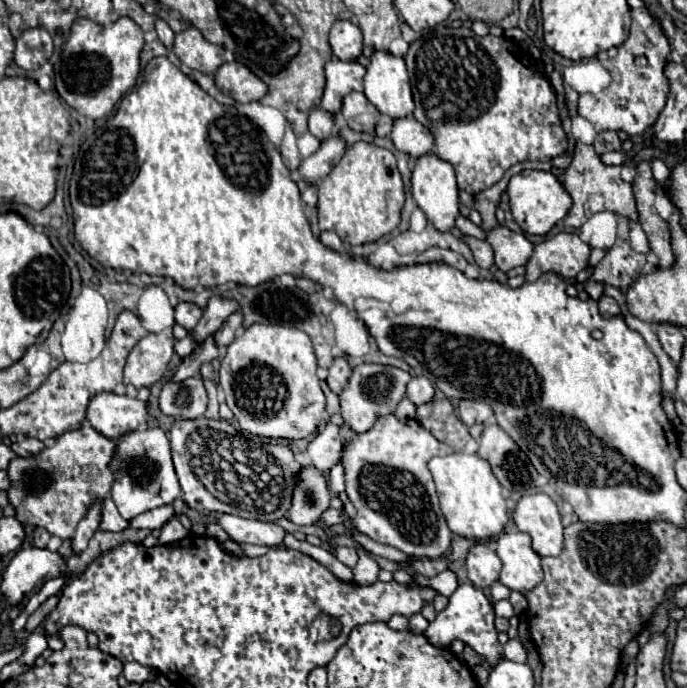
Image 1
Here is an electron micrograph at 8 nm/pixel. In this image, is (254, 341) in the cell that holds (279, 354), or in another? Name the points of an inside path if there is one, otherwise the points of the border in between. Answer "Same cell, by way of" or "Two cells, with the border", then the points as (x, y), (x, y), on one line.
Same cell, by way of (264, 354)

